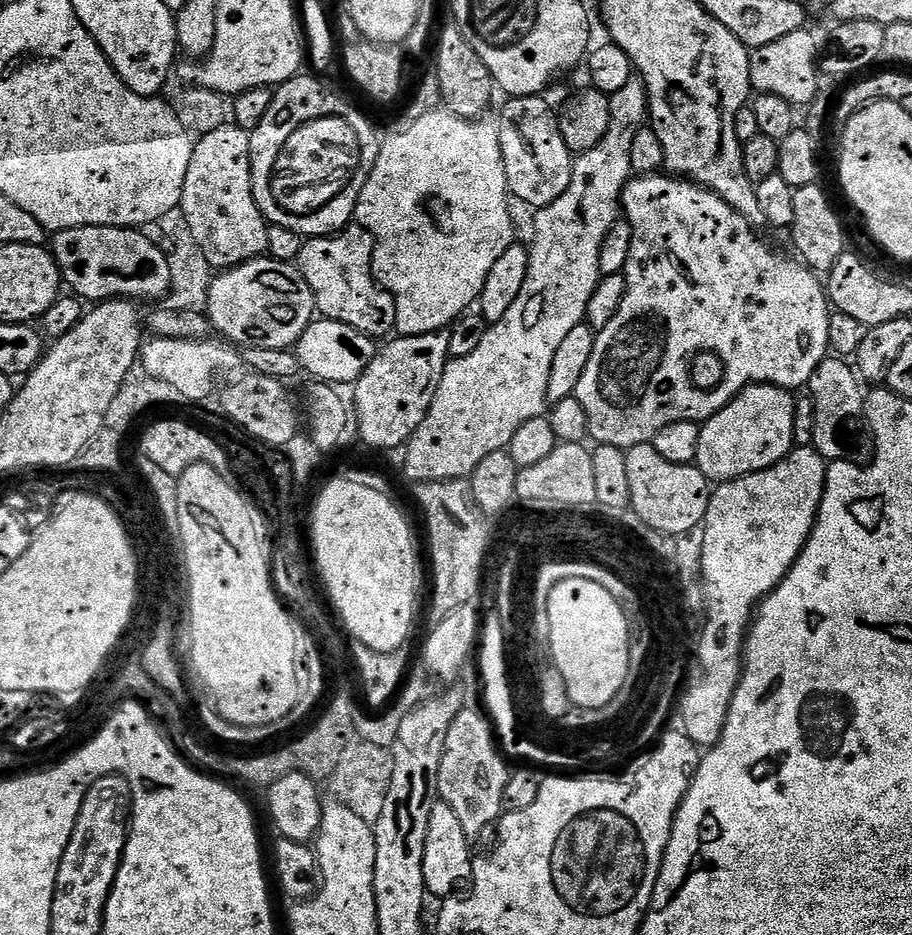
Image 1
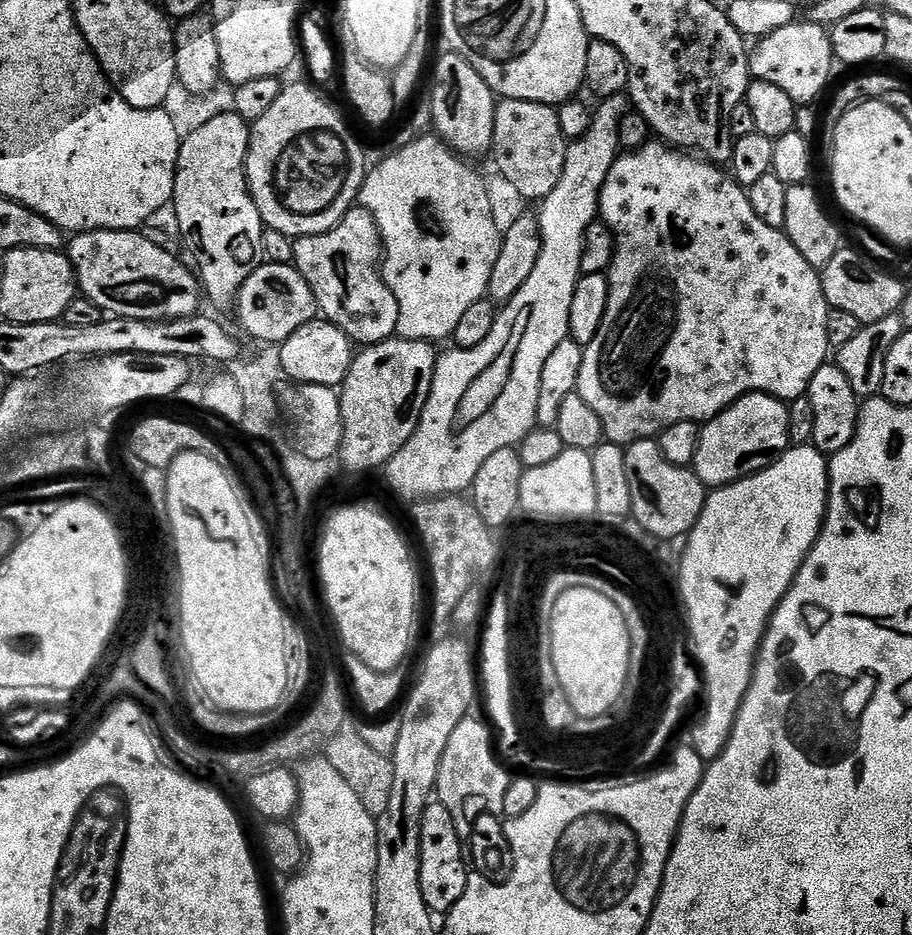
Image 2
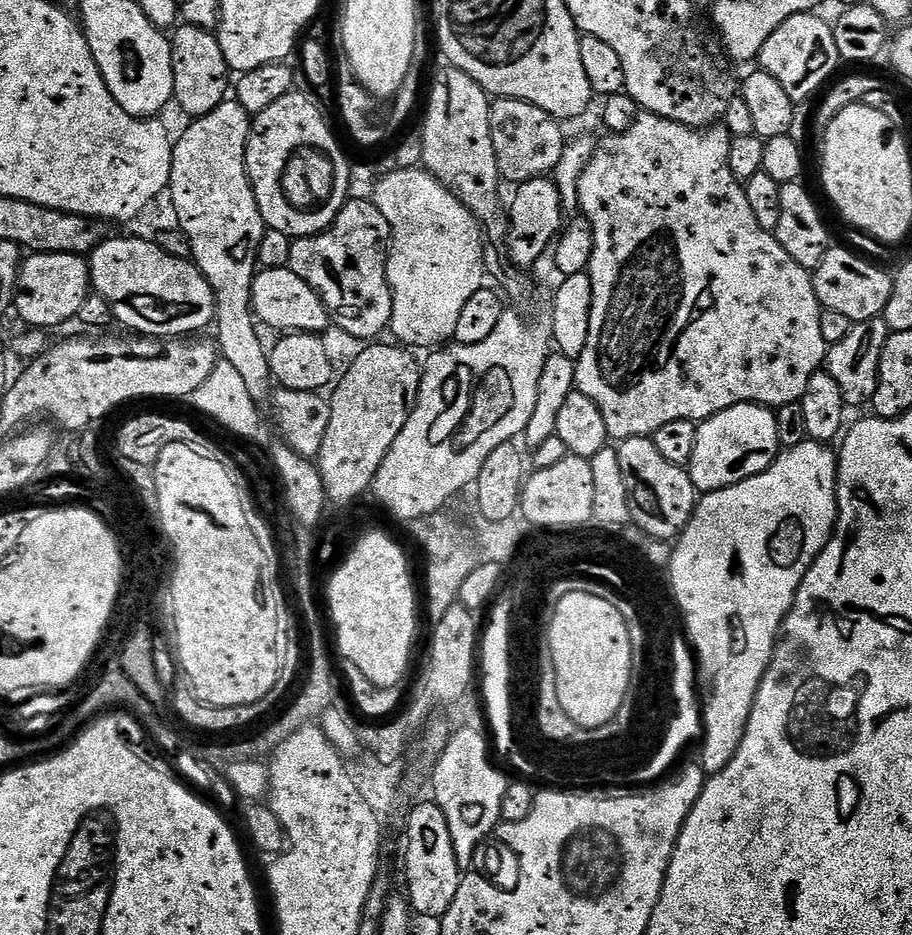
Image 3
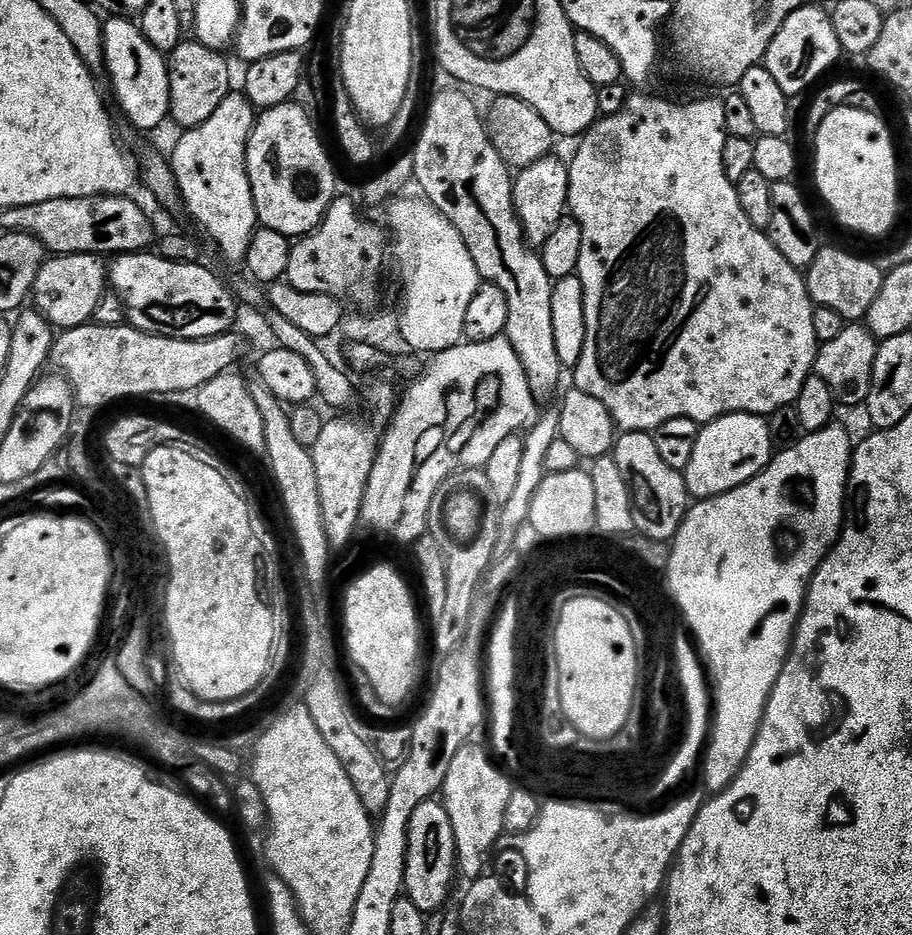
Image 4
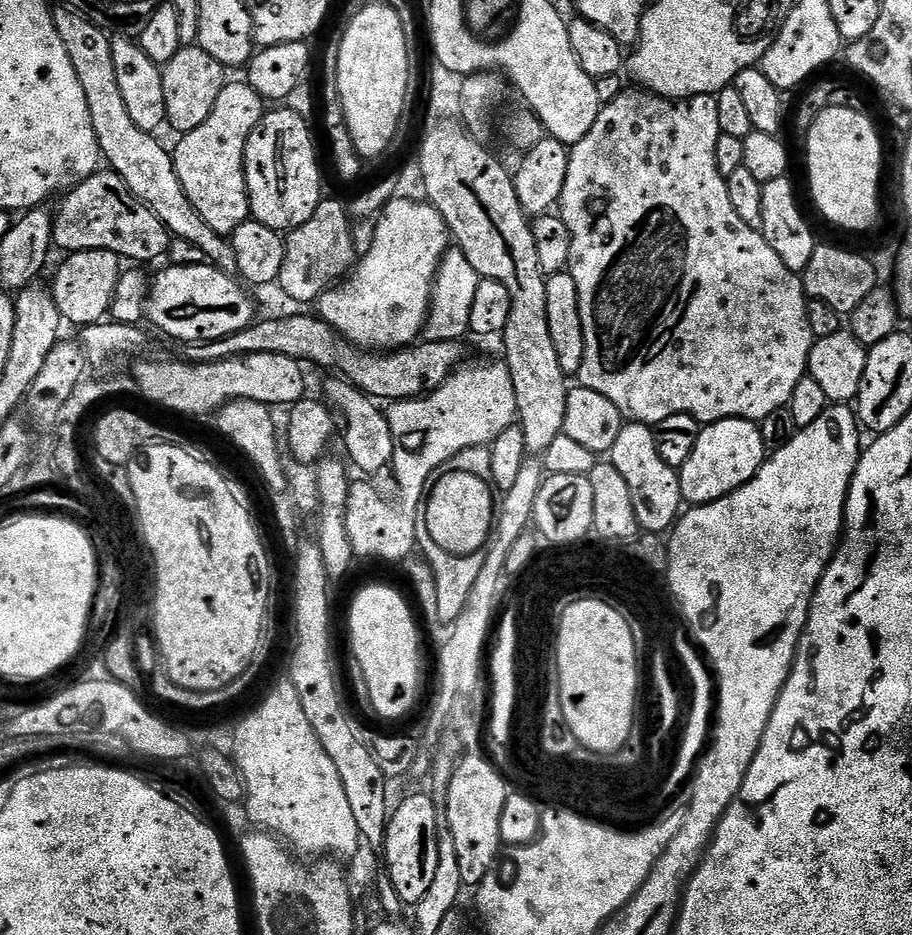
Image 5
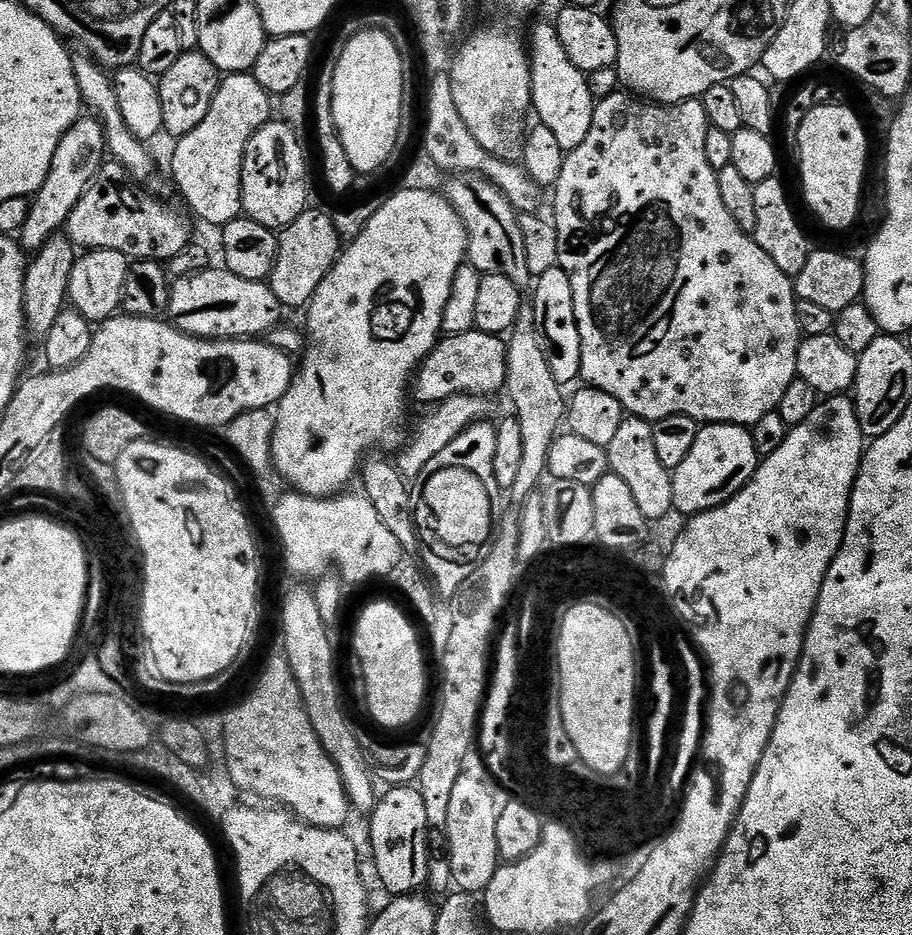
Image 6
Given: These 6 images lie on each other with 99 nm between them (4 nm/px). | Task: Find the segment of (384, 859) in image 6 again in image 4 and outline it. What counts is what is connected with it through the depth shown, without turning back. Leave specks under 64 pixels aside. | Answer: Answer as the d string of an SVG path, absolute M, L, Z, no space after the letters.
M439 799L422 801L409 818L403 891L420 912L430 914L445 907L448 891L452 888L452 875L455 877L457 872L454 826L450 826L450 814L446 814Z

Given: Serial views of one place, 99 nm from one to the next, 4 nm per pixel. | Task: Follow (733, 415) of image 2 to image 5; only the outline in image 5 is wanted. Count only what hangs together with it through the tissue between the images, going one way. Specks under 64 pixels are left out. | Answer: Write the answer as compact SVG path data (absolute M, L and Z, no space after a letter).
M720 420L717 424L701 427L694 454L690 454L690 458L686 458L684 465L678 469L681 497L692 506L714 502L753 480L765 459L766 449L759 423L750 420Z

